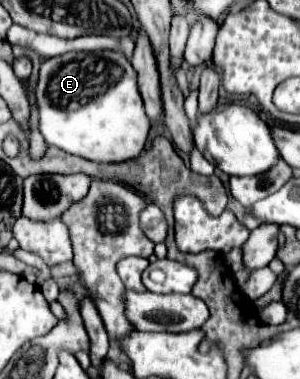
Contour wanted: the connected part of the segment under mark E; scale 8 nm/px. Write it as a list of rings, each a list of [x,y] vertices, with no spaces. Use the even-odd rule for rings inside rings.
[[[68,52],[48,58],[40,68],[40,82],[36,86],[40,132],[46,144],[94,162],[126,162],[126,158],[142,154],[150,132],[150,120],[146,118],[142,96],[138,94],[136,76],[136,70],[120,52]]]

